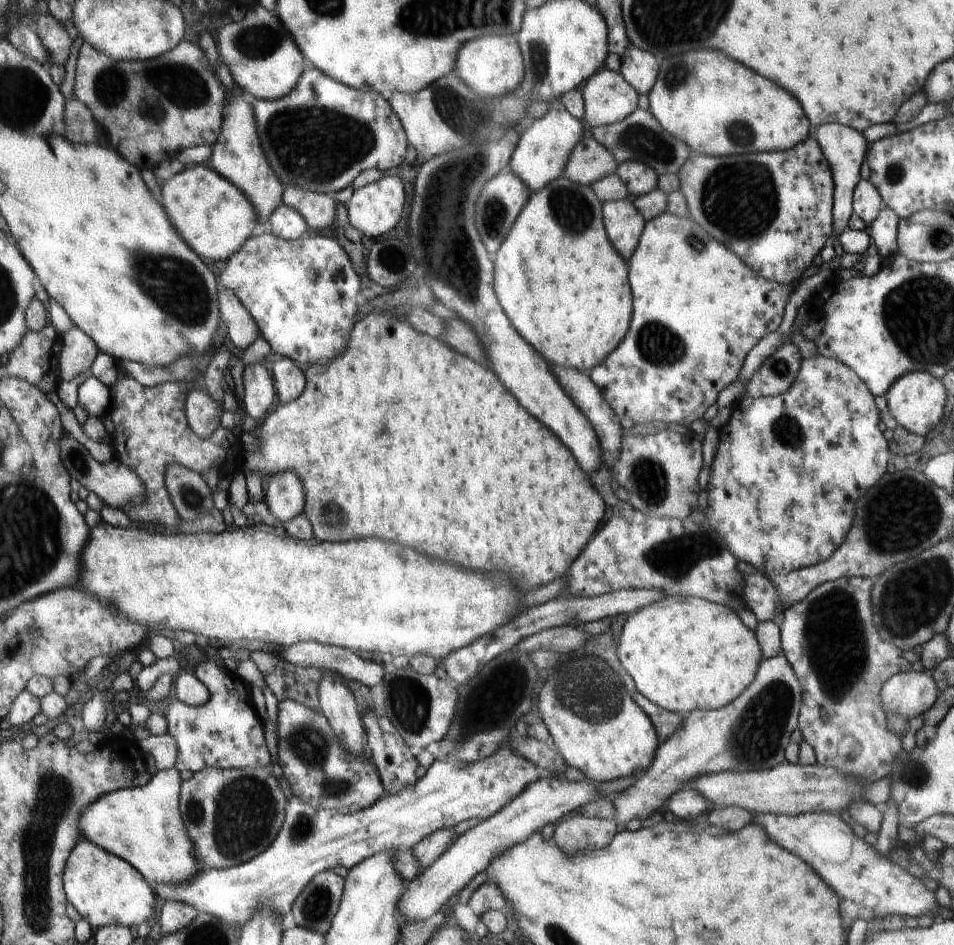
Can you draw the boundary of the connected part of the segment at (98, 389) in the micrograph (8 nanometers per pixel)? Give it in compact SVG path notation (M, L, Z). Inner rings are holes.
M88 375L78 388L78 404L89 416L105 418L111 405L110 388L102 384L98 378Z

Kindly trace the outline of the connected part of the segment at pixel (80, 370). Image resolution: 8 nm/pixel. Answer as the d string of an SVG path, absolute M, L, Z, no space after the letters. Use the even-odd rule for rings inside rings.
M73 324L73 328L62 334L61 356L59 358L59 377L70 382L79 374L85 374L92 367L99 354L93 338L84 334Z

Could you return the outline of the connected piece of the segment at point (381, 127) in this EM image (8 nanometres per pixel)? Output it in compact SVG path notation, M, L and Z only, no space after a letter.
M308 66L308 74L304 74L304 78L300 78L300 90L296 90L296 94L288 94L288 98L282 98L276 101L269 100L253 100L254 112L256 114L256 124L258 124L258 134L264 134L264 140L262 140L262 146L267 160L270 162L270 166L274 168L275 174L280 180L282 180L284 186L299 187L306 191L315 191L318 193L331 194L332 192L338 192L346 186L350 186L352 180L360 174L368 170L368 168L376 168L381 171L390 170L390 168L396 168L402 164L404 156L406 156L406 128L402 124L399 116L395 114L394 108L391 104L383 98L382 95L377 94L375 91L360 91L355 90L354 87L348 87L344 83L340 83L339 80L332 79L331 76L324 75L322 71L317 70L314 66Z

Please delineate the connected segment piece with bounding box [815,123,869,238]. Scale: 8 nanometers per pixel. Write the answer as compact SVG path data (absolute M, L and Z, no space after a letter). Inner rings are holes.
M823 123L816 130L815 138L832 168L835 190L832 216L834 230L831 236L838 238L848 228L848 222L853 216L853 193L861 180L860 170L869 148L869 142L865 140L862 133L839 123Z

